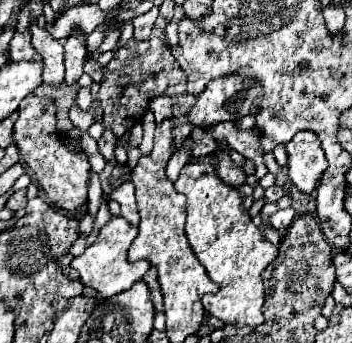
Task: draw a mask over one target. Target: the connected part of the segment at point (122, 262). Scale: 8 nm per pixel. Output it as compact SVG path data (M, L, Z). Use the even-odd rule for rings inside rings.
M111 217L111 221L101 227L95 243L91 247L87 247L83 251L83 255L79 255L71 261L71 267L79 271L81 283L85 287L93 287L99 293L99 297L113 297L113 295L129 289L135 281L139 281L147 273L151 263L147 260L131 263L127 259L127 249L135 237L137 237L137 229L131 227L123 217Z

